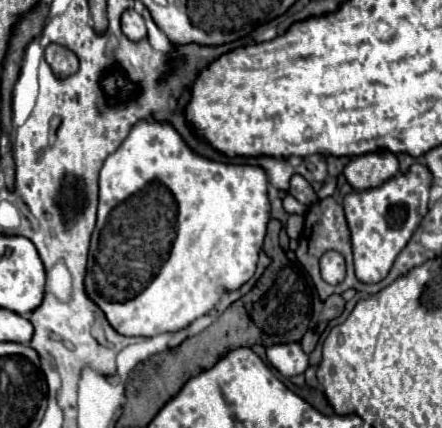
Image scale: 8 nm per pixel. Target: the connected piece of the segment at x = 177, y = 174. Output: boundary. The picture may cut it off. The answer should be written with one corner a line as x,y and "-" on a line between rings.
139,121
135,129
131,129
129,137
123,141
123,145
107,157
101,177
99,177
99,211
97,211
97,227
91,237
91,249
89,249
89,275
93,281
93,289
89,291
91,301
105,313
111,327
127,337
155,337
161,333
175,333
185,329
195,319
207,315
223,293
229,293
233,289
239,289
243,283
247,283
257,267
257,257
263,247
265,231
269,221
269,199
267,199
267,173
261,167
253,165
223,165
213,163
209,159
203,159
195,155
179,137
179,133
169,123
157,123
157,121

